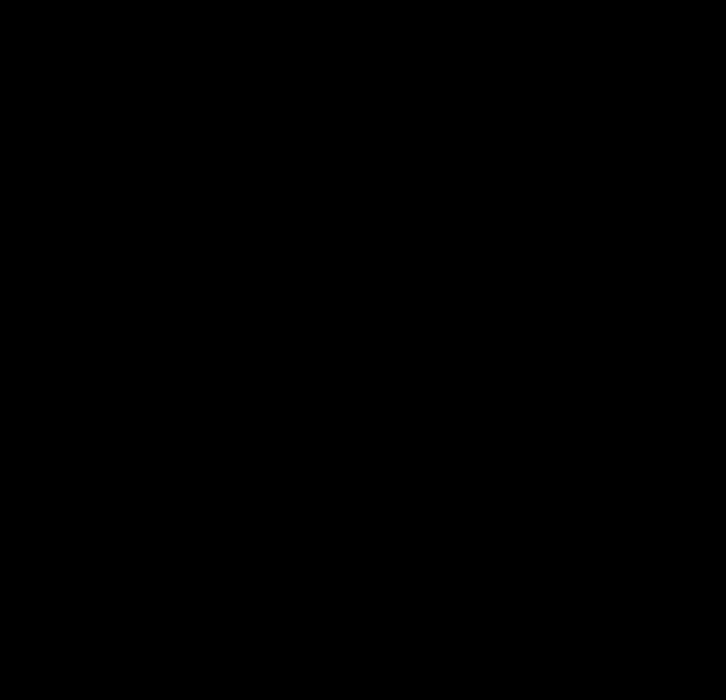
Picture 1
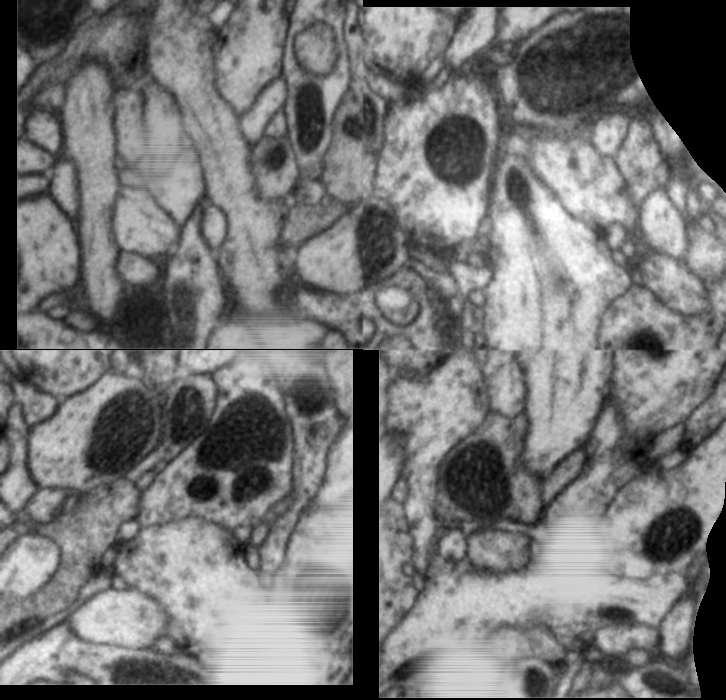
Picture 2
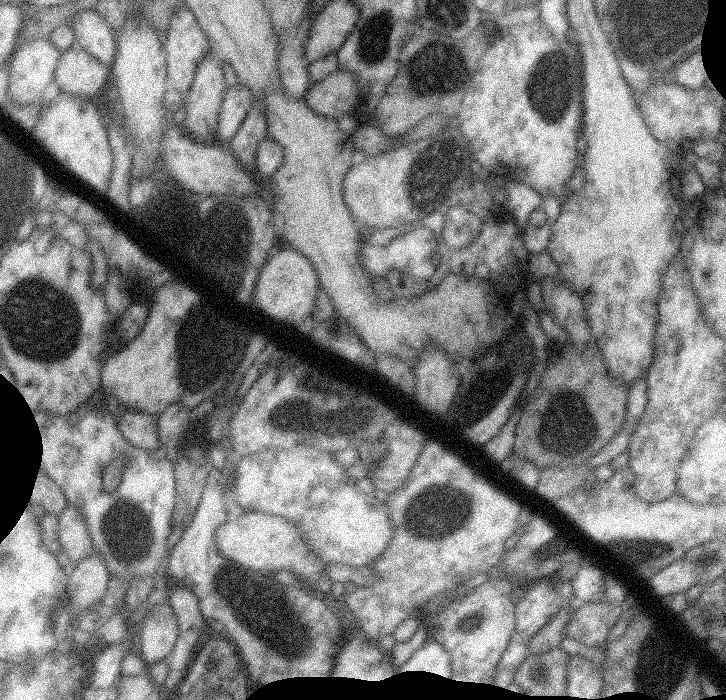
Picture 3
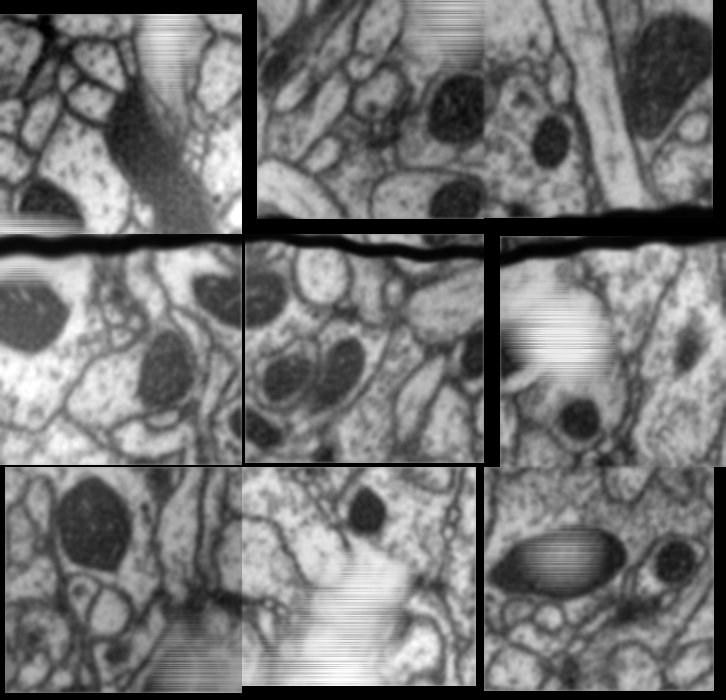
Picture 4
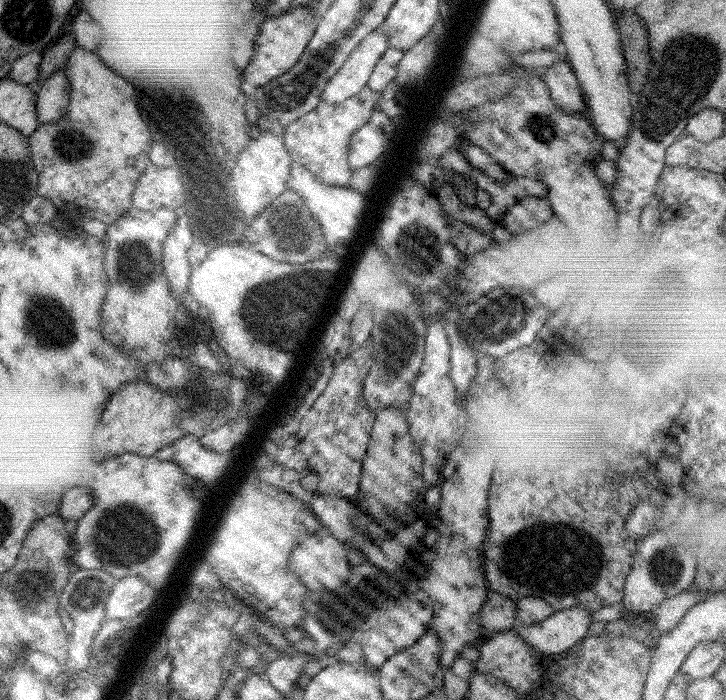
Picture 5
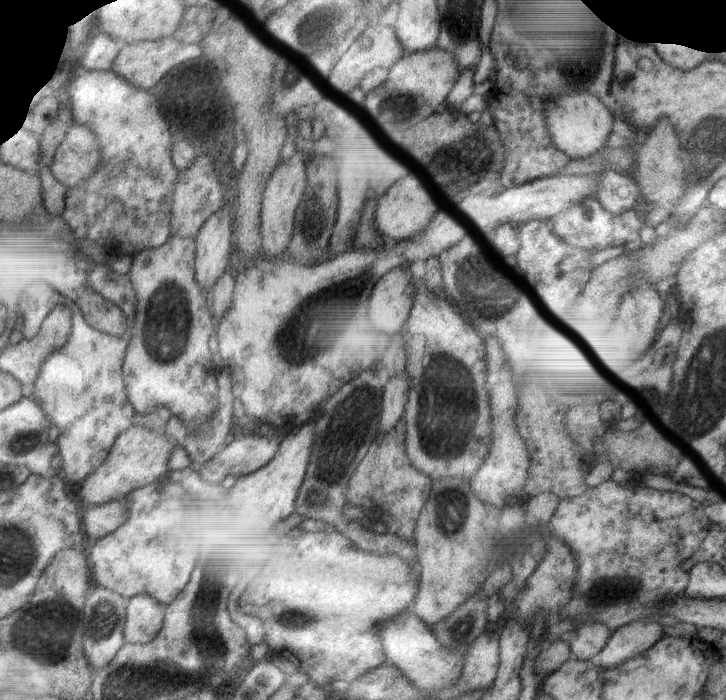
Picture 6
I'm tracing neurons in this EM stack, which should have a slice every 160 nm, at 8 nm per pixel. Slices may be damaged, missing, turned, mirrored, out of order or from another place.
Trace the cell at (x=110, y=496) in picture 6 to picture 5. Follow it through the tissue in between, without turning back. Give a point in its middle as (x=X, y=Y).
(x=142, y=420)

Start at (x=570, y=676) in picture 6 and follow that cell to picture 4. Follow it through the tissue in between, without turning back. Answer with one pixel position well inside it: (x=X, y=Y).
(x=514, y=670)

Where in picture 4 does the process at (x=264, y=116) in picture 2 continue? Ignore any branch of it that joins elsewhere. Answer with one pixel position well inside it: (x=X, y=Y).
(x=382, y=23)

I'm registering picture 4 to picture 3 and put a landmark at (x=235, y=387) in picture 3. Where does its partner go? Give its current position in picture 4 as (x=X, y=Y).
(x=208, y=408)

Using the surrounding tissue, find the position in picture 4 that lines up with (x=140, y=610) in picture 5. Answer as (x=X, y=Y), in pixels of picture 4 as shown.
(x=127, y=606)

